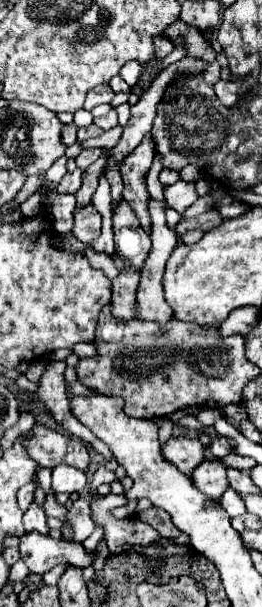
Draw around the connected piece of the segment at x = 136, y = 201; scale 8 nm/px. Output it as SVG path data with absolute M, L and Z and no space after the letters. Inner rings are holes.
M148 133L142 139L142 143L136 147L136 151L132 151L132 155L128 155L128 159L124 159L124 163L120 165L120 175L124 181L122 197L130 203L130 207L134 209L136 217L140 219L140 223L146 231L148 231L146 173L152 165L152 159L154 159L154 139Z

